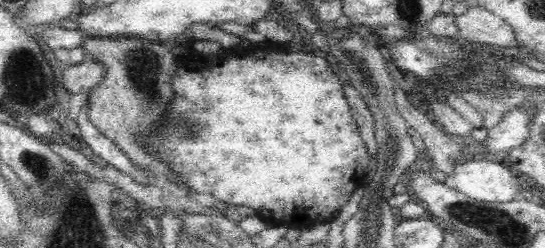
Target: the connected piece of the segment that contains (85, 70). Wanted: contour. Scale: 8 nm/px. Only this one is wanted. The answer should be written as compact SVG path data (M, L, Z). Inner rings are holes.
M93 59L83 60L80 64L63 69L63 87L73 94L91 92L105 75L105 68L101 62Z

